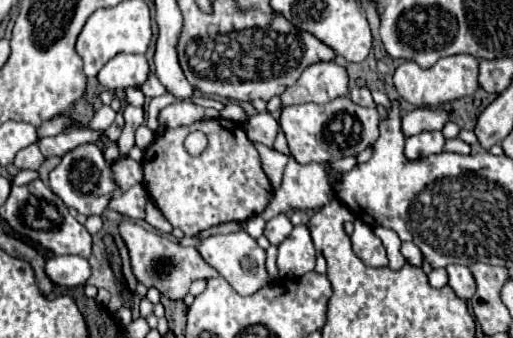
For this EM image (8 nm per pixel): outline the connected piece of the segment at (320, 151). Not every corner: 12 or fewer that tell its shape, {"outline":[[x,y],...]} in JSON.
{"outline":[[349,97],[283,109],[297,163],[337,161],[379,137]]}

